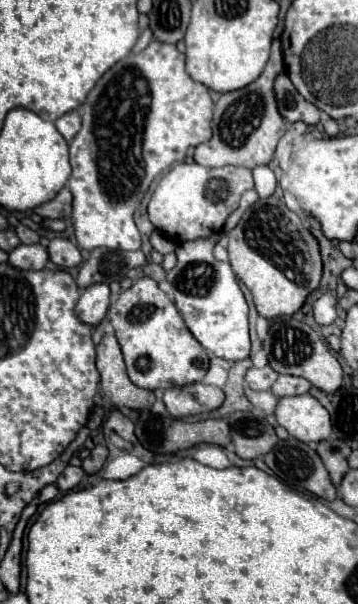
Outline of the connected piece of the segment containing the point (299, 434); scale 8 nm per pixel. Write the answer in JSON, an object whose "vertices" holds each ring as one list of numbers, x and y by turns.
{"vertices":[[309,393,279,399,275,417,291,437,305,443,319,443,331,435,331,419,327,409]]}

